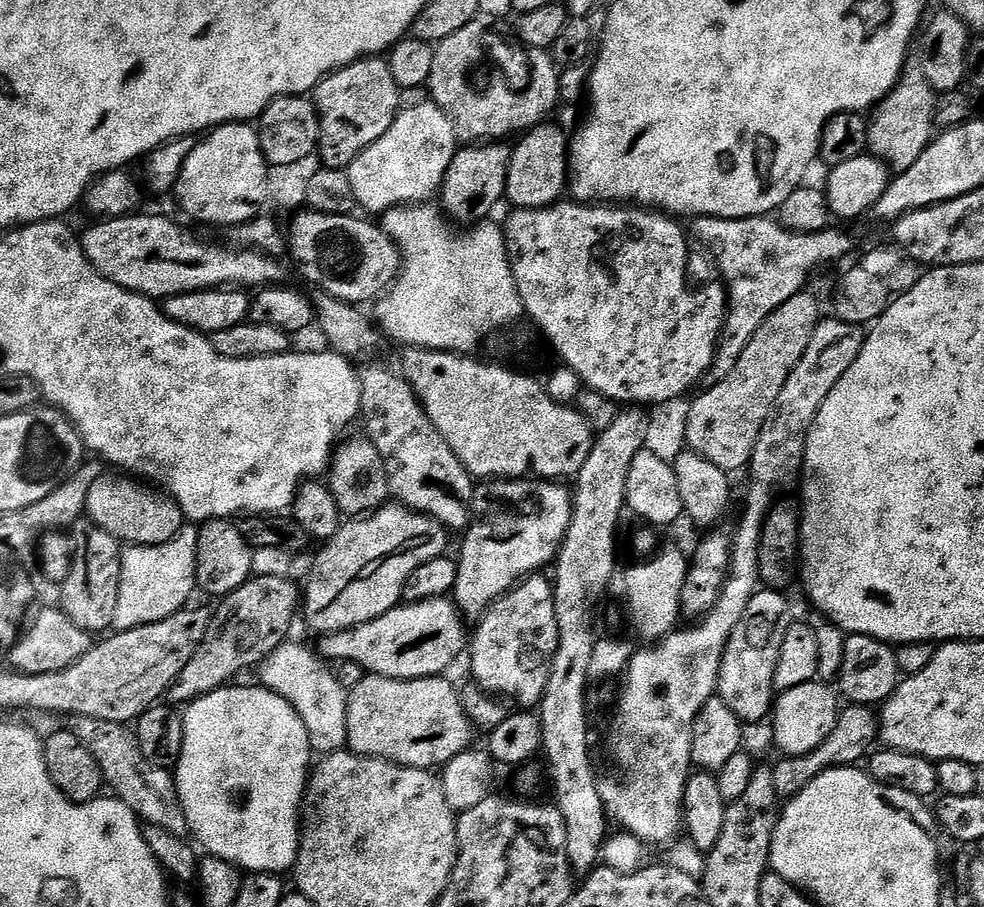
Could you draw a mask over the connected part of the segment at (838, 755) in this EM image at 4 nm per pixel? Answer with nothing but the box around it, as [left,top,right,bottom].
[771,706,877,798]

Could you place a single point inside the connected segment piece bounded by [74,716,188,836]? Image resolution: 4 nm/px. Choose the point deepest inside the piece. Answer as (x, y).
(150, 791)

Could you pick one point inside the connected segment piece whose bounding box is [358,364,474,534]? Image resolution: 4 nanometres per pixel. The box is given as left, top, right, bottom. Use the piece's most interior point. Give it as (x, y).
(424, 475)

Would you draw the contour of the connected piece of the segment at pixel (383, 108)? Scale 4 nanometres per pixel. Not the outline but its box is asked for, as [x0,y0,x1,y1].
[314,56,402,169]

